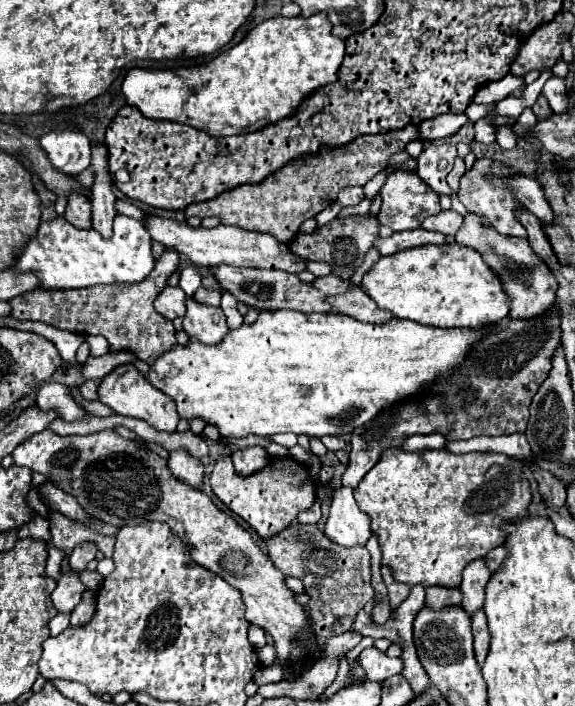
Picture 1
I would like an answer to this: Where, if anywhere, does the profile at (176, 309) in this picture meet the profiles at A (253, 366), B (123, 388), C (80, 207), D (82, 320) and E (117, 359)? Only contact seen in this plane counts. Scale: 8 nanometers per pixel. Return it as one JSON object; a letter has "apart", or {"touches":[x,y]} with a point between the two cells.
{"A":"apart","B":"apart","C":"apart","D":{"touches":[155,307]},"E":"apart"}

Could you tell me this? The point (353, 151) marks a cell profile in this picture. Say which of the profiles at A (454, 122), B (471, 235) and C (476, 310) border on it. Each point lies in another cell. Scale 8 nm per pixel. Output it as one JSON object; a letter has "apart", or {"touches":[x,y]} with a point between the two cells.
{"A":{"touches":[418,132]},"B":"apart","C":"apart"}

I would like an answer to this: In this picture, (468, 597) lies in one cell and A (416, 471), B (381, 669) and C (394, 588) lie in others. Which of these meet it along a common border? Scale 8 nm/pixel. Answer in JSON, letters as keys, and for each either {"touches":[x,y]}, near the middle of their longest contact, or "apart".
{"A":{"touches":[465,567]},"B":"apart","C":"apart"}

